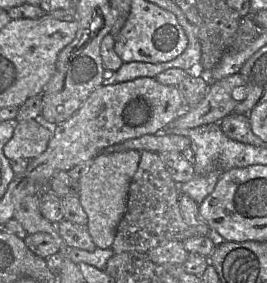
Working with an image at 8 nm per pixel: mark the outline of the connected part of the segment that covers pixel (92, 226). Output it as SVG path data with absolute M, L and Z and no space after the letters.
M128 150L99 153L90 162L87 172L78 180L77 194L87 214L87 230L97 248L111 248L115 232L125 211L129 185L140 161L140 152Z

